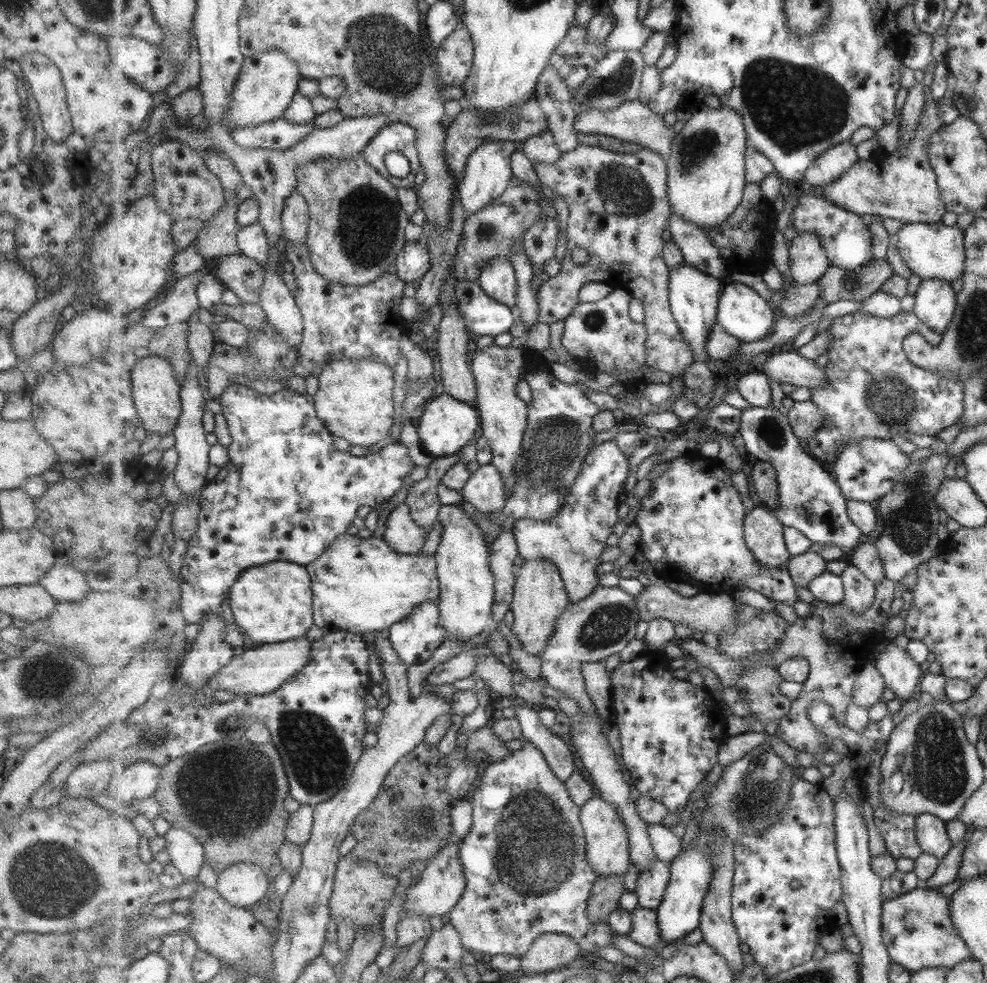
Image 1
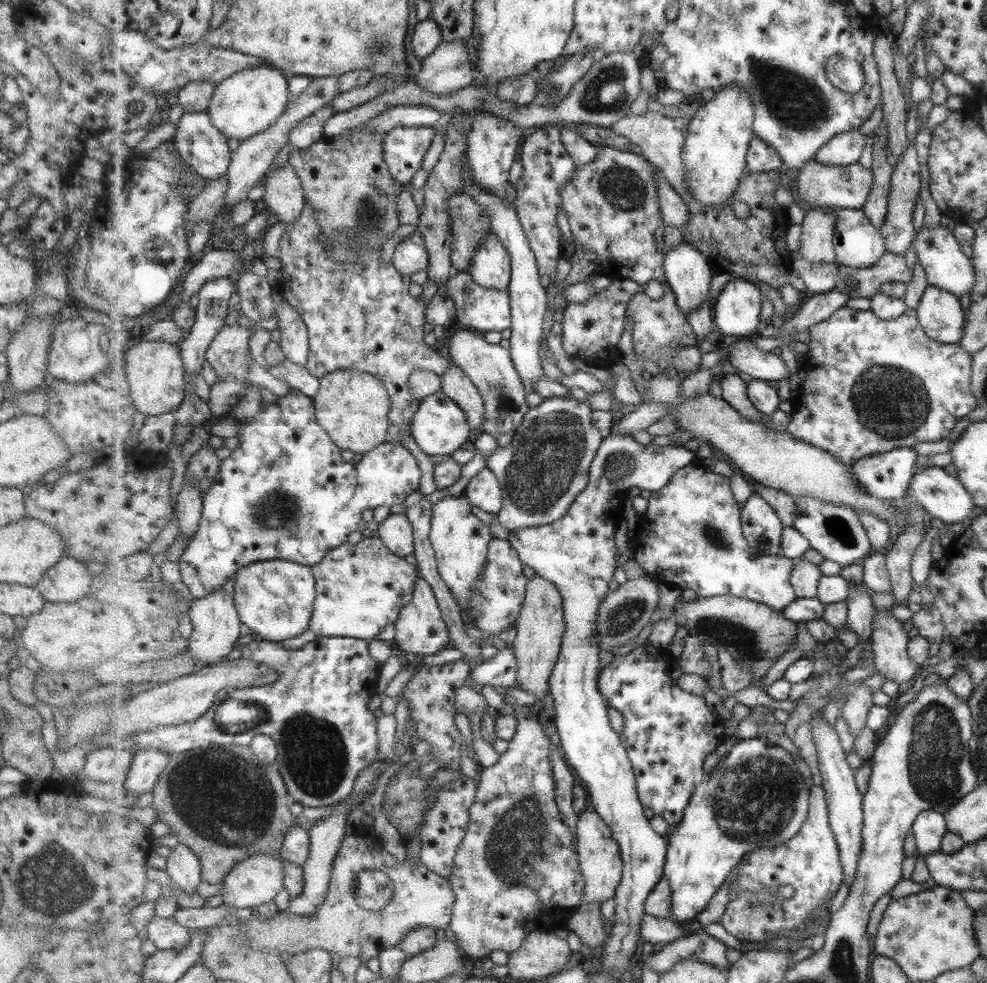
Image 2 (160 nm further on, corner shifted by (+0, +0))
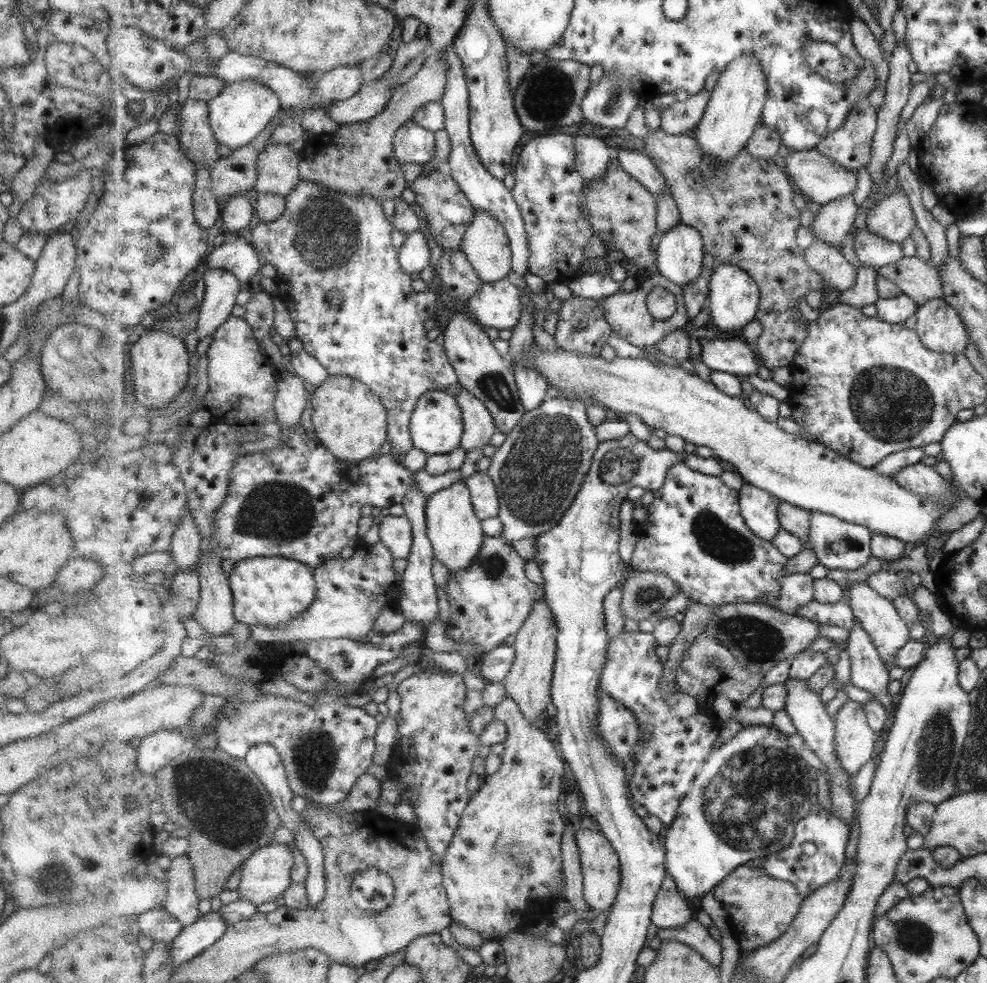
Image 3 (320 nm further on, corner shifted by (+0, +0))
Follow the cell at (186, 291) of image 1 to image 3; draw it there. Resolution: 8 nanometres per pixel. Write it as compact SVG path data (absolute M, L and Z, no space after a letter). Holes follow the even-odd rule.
M228 238L220 246L217 246L207 257L207 270L221 267L231 271L244 285L259 274L264 263L261 254L251 244L241 238Z

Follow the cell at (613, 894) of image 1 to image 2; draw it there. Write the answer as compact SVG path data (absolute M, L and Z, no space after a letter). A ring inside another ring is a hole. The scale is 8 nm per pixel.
M601 903L581 904L565 924L564 930L572 931L587 947L603 947L606 936Z

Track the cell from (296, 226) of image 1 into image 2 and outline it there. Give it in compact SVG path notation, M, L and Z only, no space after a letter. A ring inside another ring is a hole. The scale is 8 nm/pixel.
M288 160L278 167L271 167L262 180L265 188L262 201L274 220L296 221L305 210L307 192L295 167Z

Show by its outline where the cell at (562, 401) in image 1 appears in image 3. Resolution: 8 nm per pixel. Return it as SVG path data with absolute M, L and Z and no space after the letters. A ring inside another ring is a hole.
M556 396L537 409L526 412L520 424L513 429L491 458L488 474L493 479L500 498L500 515L504 524L503 537L513 542L537 537L549 533L566 515L580 493L596 450L602 443L597 436L596 426L588 417L588 405L583 399L569 399Z

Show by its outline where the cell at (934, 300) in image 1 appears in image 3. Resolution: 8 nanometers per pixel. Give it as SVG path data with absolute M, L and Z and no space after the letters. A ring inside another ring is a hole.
M934 298L918 307L915 329L921 344L929 350L963 353L968 343L964 321L943 298Z

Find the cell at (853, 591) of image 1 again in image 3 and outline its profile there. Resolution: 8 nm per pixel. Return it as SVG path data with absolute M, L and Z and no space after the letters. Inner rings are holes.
M856 620L854 629L850 631L847 652L850 656L852 674L851 683L866 690L877 699L891 716L895 717L893 696L889 694L889 667L879 654L872 636Z

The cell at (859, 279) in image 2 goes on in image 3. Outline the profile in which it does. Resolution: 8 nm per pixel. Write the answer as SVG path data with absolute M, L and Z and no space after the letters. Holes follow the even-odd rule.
M905 257L880 268L880 276L890 278L917 306L934 298L943 298L940 274L936 267L920 257Z

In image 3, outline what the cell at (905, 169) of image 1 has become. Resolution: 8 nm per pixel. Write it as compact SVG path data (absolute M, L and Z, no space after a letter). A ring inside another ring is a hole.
M818 148L791 151L785 158L785 164L799 192L807 197L808 201L821 206L837 201L843 196L852 196L857 188L857 173L843 168L840 163L835 163L833 158L821 154Z

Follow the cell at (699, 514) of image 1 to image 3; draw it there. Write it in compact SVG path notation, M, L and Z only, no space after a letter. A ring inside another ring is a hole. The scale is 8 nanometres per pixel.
M678 462L669 469L665 484L653 496L654 501L647 506L647 519L640 522L642 530L631 563L634 571L667 574L680 585L681 593L703 606L719 608L736 603L777 606L789 558L749 529L741 512L740 491L729 488L720 476L707 476L691 470L684 462Z

